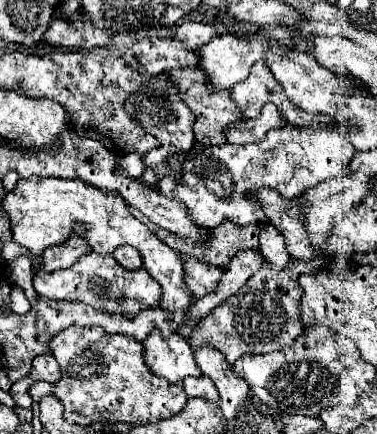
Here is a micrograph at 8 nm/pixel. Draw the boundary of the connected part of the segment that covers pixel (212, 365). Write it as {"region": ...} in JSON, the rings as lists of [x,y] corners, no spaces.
{"region":[[[201,346],[199,350],[193,350],[193,354],[203,374],[215,382],[221,398],[219,408],[223,410],[225,418],[235,418],[239,404],[249,398],[247,382],[231,370],[231,364],[223,358],[223,354],[219,354],[219,350],[215,350],[215,346]]]}

